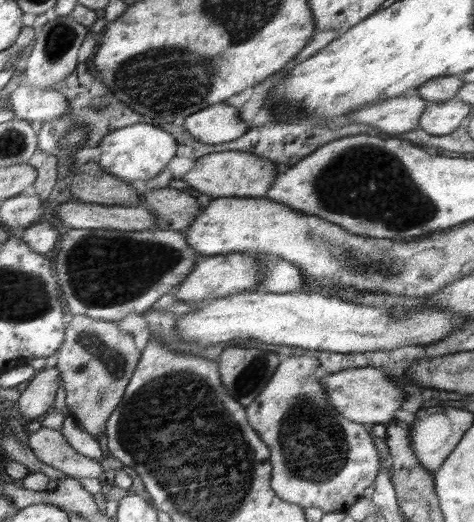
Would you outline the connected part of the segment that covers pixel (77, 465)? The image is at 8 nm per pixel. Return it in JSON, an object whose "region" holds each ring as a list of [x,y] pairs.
{"region":[[[42,427],[29,440],[31,451],[40,461],[68,476],[98,478],[104,471],[100,460],[78,454],[56,429]]]}

